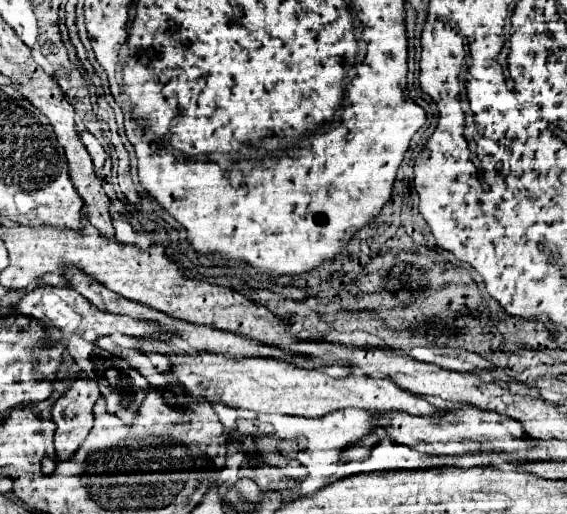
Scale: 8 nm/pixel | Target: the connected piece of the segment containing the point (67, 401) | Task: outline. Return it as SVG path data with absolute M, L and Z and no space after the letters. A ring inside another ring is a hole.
M77 379L58 399L52 409L56 423L56 453L60 459L70 457L92 429L92 407L100 399L100 389L94 379Z

